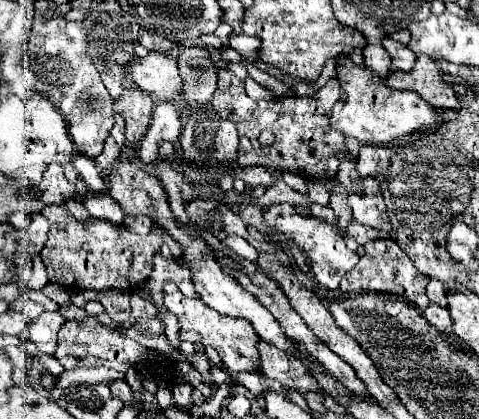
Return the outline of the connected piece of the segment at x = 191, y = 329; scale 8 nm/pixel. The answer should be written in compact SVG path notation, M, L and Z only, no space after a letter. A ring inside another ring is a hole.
M168 282L164 286L164 306L168 310L172 310L176 314L176 318L178 318L180 340L200 342L204 346L212 346L232 374L236 374L236 372L252 372L258 366L258 350L256 350L258 334L250 326L250 322L246 322L244 318L222 316L214 308L206 306L202 300L186 298L178 290L178 286L174 282Z

